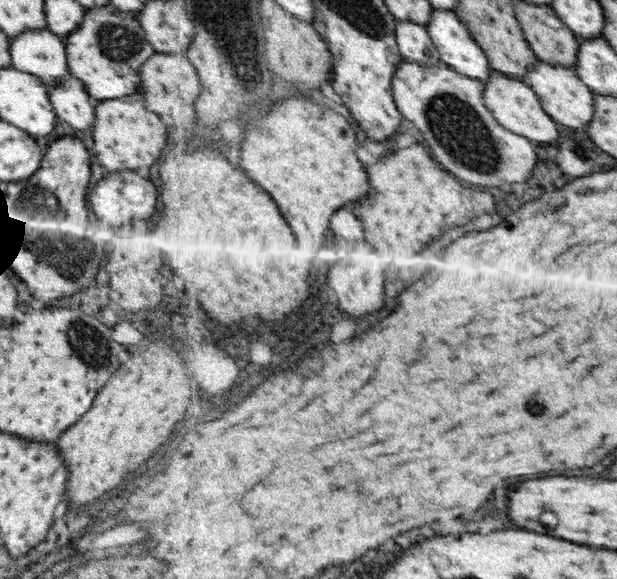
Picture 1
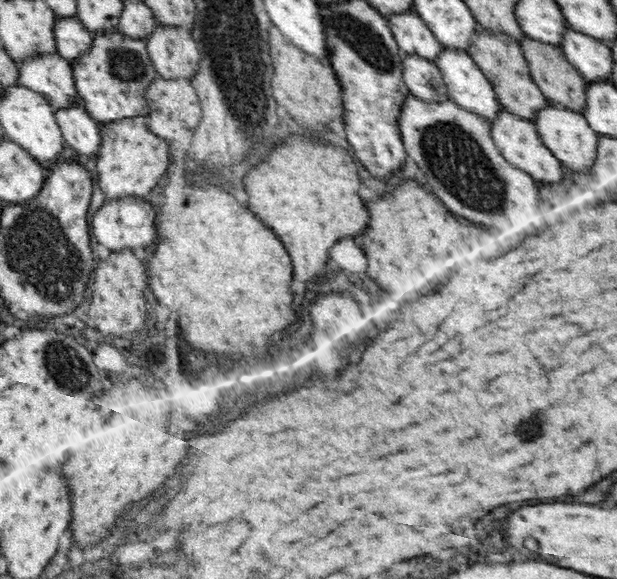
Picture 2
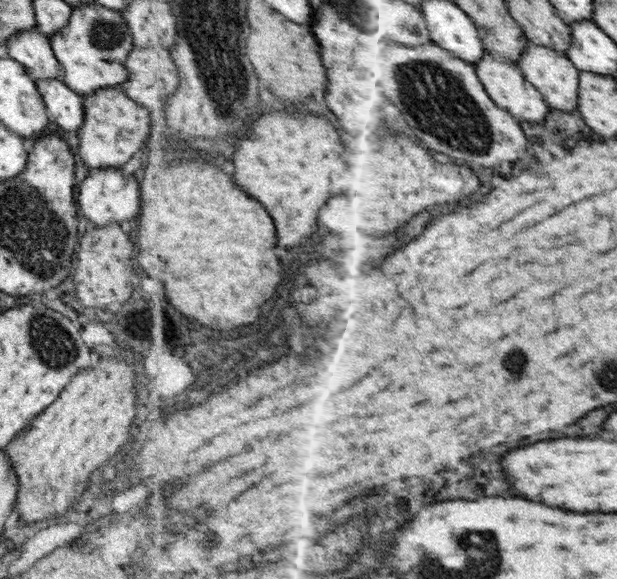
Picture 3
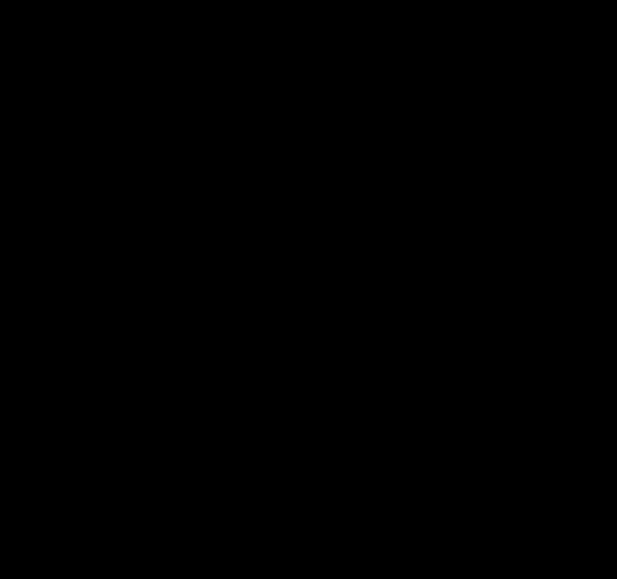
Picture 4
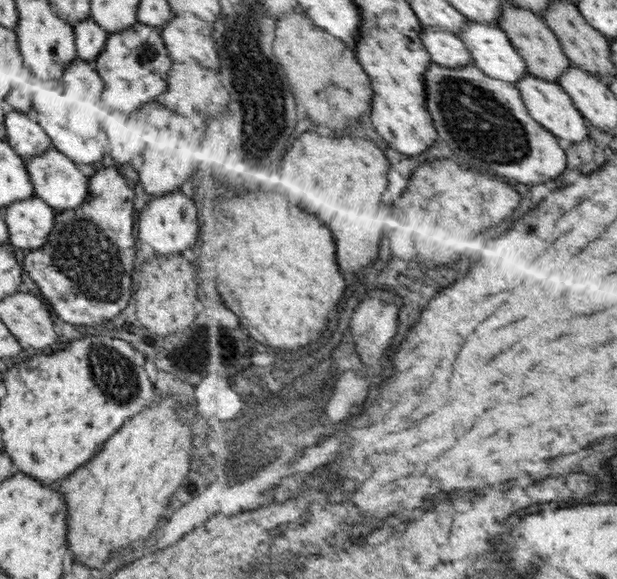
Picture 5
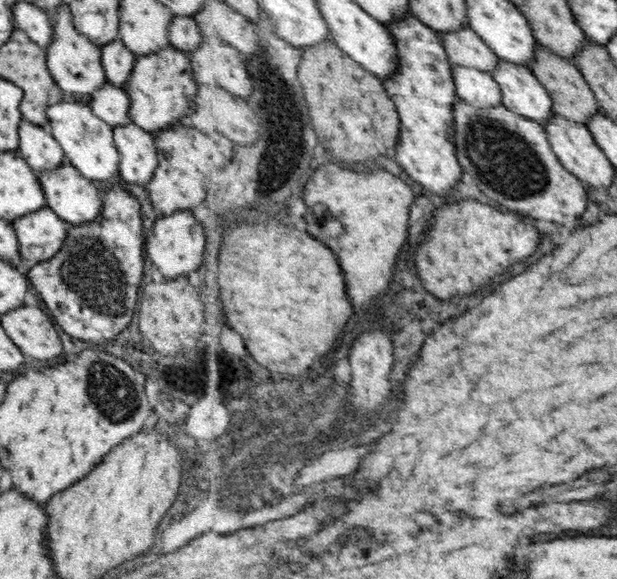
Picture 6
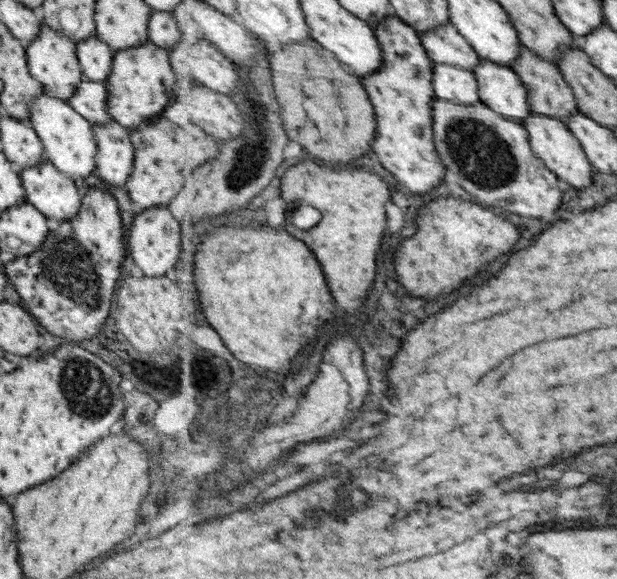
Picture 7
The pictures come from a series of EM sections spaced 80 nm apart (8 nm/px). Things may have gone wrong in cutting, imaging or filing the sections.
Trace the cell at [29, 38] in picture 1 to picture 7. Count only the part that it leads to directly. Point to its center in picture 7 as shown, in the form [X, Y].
[89, 100]

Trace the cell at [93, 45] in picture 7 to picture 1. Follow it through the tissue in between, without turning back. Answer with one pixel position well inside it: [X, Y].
[63, 13]

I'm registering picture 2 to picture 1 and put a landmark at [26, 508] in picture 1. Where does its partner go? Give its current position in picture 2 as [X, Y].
[37, 522]

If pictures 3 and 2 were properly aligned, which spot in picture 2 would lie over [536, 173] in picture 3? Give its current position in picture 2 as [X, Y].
[565, 234]

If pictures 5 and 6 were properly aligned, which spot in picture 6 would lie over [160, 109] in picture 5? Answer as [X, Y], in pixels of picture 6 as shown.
[182, 127]

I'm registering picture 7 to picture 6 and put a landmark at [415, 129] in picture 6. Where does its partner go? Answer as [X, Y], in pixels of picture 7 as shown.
[389, 120]

